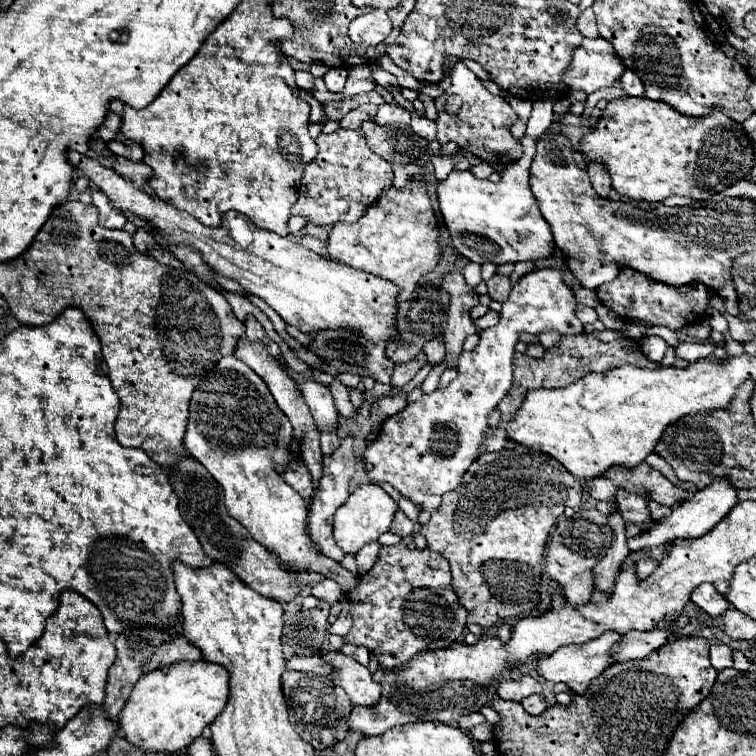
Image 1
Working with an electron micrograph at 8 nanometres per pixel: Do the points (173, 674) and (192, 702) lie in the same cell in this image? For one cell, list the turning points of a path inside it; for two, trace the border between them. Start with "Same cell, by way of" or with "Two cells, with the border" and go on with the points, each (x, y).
Same cell, by way of (176, 691)

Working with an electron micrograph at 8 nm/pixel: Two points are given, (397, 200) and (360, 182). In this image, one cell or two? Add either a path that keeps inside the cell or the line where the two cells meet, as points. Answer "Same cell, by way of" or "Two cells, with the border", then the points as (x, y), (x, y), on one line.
Two cells, with the border (331, 226), (339, 222), (355, 223), (365, 213), (368, 205), (375, 202), (385, 190), (393, 186)

